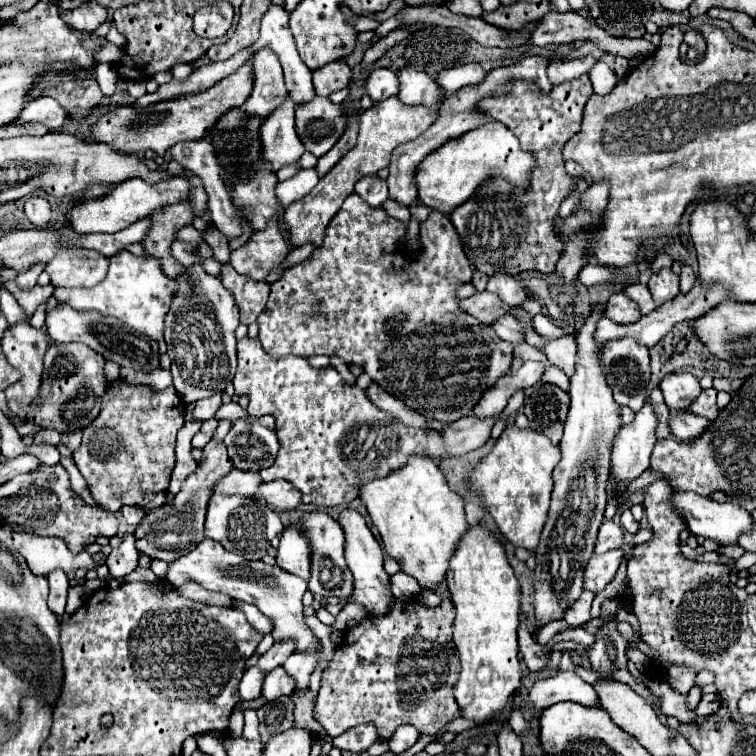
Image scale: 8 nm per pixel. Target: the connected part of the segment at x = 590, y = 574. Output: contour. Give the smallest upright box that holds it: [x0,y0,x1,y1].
[583,550,623,594]

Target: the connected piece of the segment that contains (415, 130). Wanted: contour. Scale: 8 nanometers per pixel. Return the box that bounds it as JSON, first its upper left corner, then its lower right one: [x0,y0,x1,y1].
[283,96,439,248]

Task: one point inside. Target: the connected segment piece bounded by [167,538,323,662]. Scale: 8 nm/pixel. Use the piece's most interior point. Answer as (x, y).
(276, 593)

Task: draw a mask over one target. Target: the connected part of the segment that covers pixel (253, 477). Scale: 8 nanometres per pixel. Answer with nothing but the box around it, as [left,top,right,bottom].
[215,470,263,496]

